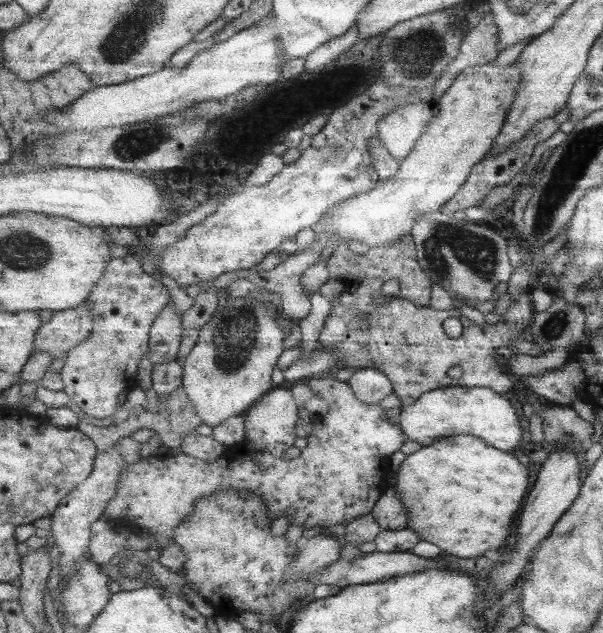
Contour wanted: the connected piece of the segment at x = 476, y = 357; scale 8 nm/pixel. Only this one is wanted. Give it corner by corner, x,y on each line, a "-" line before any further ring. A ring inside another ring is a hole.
346,290
329,301
332,310
318,335
317,347
301,355
303,361
319,350
328,350
336,355
337,367
356,369
377,368
392,381
402,407
413,405
424,393
451,386
486,387
505,393
513,389
511,375
505,373
497,359
497,350
511,348
524,340
537,312
534,310
530,292
520,293
507,311
495,319
487,319
484,324
471,322
459,312
457,306
451,310
439,310
415,305
401,297
390,299
374,298
368,305
367,313
357,309
357,304
345,306
340,300
-
458,318
463,324
463,332
458,338
449,337
443,329
445,319
-
451,367
460,367
462,375
458,379
449,377

